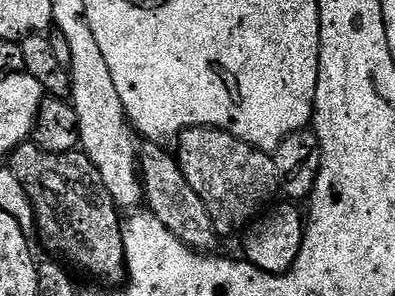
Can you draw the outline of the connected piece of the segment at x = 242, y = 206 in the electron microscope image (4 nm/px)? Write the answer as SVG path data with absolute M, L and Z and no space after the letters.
M186 128L180 133L178 143L182 174L194 186L194 194L206 202L217 237L243 233L277 199L280 179L275 159L269 153L259 152L221 128Z

